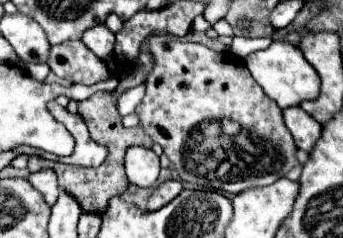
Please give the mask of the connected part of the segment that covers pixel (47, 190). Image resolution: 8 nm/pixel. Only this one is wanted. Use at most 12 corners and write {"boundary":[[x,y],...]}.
{"boundary":[[51,171],[31,173],[31,185],[53,205],[59,197],[59,185]]}

